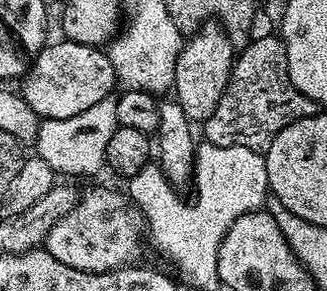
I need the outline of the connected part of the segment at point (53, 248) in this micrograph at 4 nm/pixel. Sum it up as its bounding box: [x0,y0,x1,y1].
[44,186,144,274]

